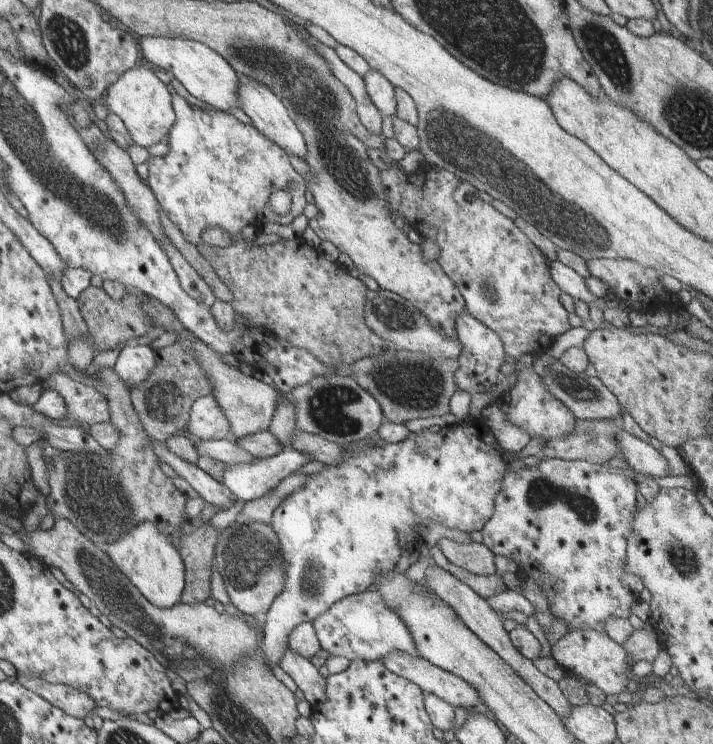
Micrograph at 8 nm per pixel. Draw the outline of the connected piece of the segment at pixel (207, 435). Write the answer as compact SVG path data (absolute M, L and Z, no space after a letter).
M214 395L199 397L191 407L188 431L199 440L222 440L231 437L231 423Z

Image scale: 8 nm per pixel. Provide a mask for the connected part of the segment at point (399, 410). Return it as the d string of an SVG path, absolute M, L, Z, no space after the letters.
M389 347L382 354L362 358L350 364L349 375L374 397L384 412L385 420L404 424L408 420L444 416L450 410L448 402L454 394L454 372L457 359L432 358L420 351Z

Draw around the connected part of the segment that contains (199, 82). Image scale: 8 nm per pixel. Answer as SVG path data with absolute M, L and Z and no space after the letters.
M149 36L138 39L142 55L150 65L169 73L170 76L182 82L186 92L194 95L198 100L216 107L216 110L231 112L240 108L239 94L241 89L240 76L231 63L219 52L212 50L206 44L185 38L152 38Z

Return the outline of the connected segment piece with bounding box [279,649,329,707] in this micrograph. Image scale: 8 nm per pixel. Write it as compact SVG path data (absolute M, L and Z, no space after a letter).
M288 649L283 660L279 662L279 666L292 677L312 707L318 702L326 702L329 699L328 692L326 692L327 679L320 676L318 668L310 659L293 654Z

